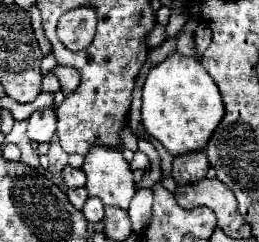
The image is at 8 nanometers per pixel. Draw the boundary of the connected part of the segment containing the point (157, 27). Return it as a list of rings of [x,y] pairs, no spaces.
[[[154,24],[154,28],[148,32],[148,36],[146,36],[146,44],[150,46],[150,48],[154,48],[154,46],[158,46],[158,44],[162,44],[164,42],[164,26],[162,24]]]

